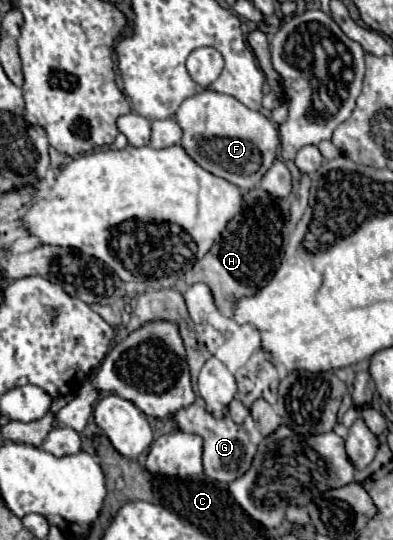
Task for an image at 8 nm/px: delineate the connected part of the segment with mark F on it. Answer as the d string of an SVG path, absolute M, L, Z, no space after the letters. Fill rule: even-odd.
M206 88L180 104L176 122L184 132L180 146L186 154L190 154L198 166L210 170L210 174L226 178L244 192L254 188L276 160L276 148L280 144L278 126L232 96Z

